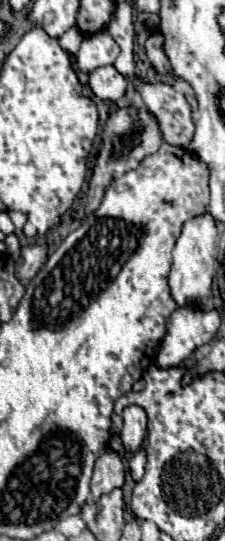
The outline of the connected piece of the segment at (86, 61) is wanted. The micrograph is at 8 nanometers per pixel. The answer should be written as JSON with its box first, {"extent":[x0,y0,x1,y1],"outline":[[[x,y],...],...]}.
{"extent":[76,30,120,74],"outline":[[[104,30],[104,32],[100,32],[100,36],[84,36],[80,50],[76,54],[76,58],[78,58],[76,64],[78,64],[80,72],[92,74],[94,70],[98,70],[102,66],[114,64],[118,54],[120,54],[118,44],[112,40],[108,30]]]}

